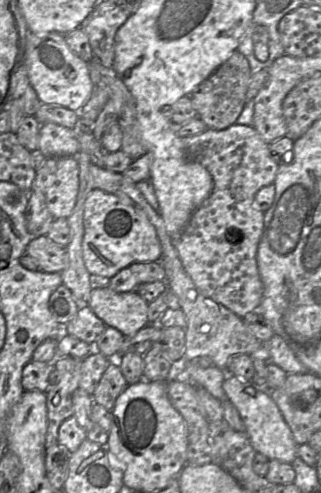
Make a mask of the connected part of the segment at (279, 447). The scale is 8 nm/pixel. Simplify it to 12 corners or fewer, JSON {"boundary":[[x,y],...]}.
{"boundary":[[225,369],[224,391],[256,452],[292,463],[298,446],[271,394]]}

